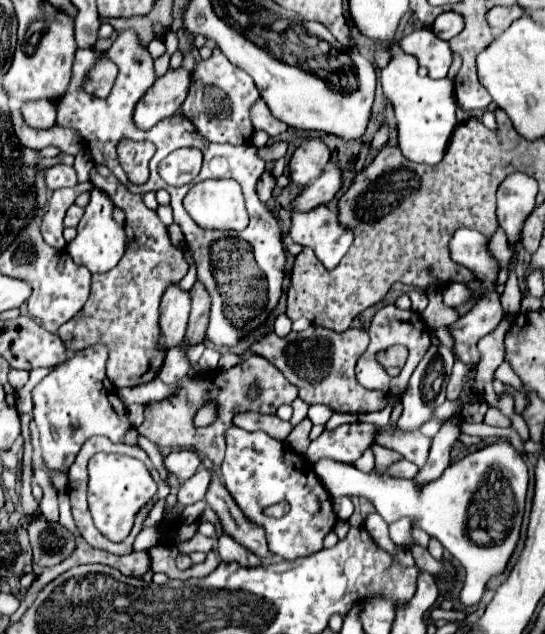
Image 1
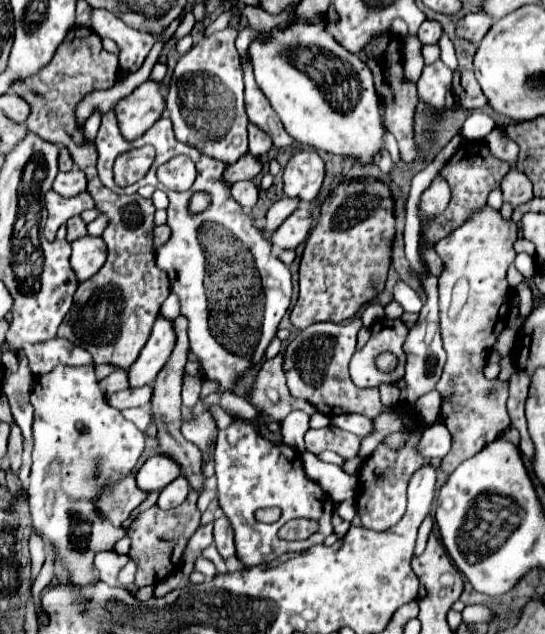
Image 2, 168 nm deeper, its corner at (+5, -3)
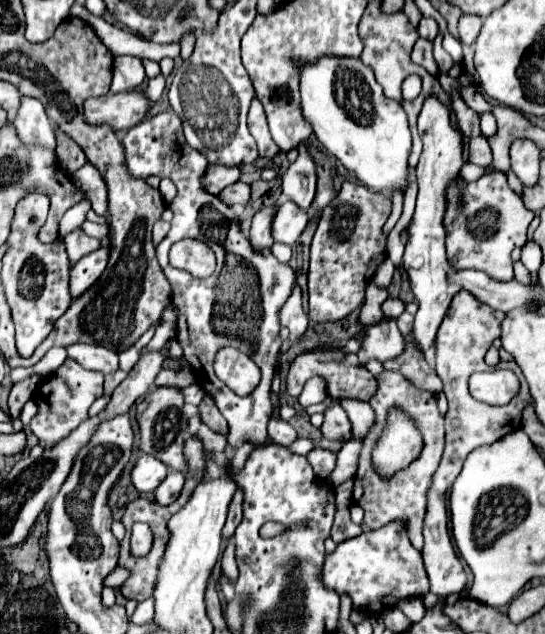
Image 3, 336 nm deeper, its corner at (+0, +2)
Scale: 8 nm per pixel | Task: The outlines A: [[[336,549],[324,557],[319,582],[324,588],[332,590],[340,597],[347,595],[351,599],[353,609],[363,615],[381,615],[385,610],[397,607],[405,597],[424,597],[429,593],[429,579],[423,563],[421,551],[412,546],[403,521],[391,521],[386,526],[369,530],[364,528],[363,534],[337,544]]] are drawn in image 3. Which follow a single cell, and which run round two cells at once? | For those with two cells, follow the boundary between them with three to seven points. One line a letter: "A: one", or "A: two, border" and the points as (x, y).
A: one

